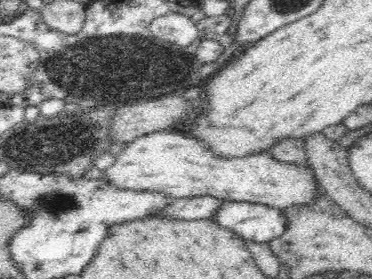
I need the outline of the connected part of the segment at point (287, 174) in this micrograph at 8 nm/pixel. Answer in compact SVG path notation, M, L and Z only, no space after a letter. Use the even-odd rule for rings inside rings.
M181 130L160 131L135 138L115 155L115 163L103 170L101 178L119 188L159 191L174 199L207 195L281 209L311 204L319 196L326 196L310 166L283 163L273 158L269 151L244 157L217 156L205 141L197 141Z

